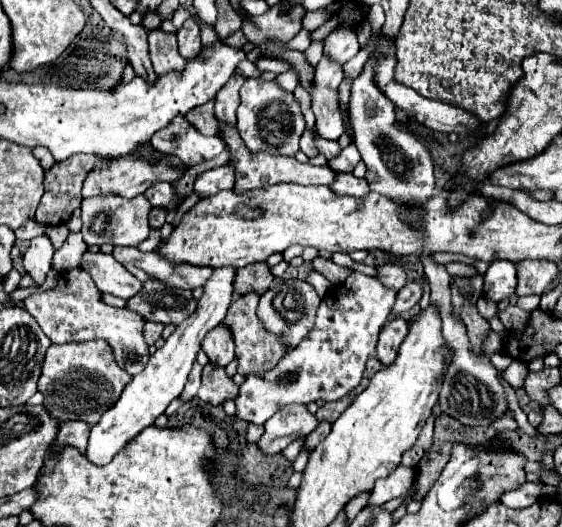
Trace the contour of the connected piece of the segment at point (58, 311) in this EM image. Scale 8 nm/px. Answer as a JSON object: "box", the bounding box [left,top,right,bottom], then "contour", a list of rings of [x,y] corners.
{"box":[24,267,148,375],"contour":[[[80,267],[62,271],[58,275],[58,283],[54,289],[34,293],[32,299],[24,299],[24,309],[30,315],[34,315],[44,335],[56,345],[72,343],[72,339],[104,339],[114,351],[114,361],[130,375],[136,375],[146,367],[148,343],[142,337],[144,327],[142,315],[130,309],[118,309],[106,305],[102,301],[102,293],[94,285],[88,271]]]}

